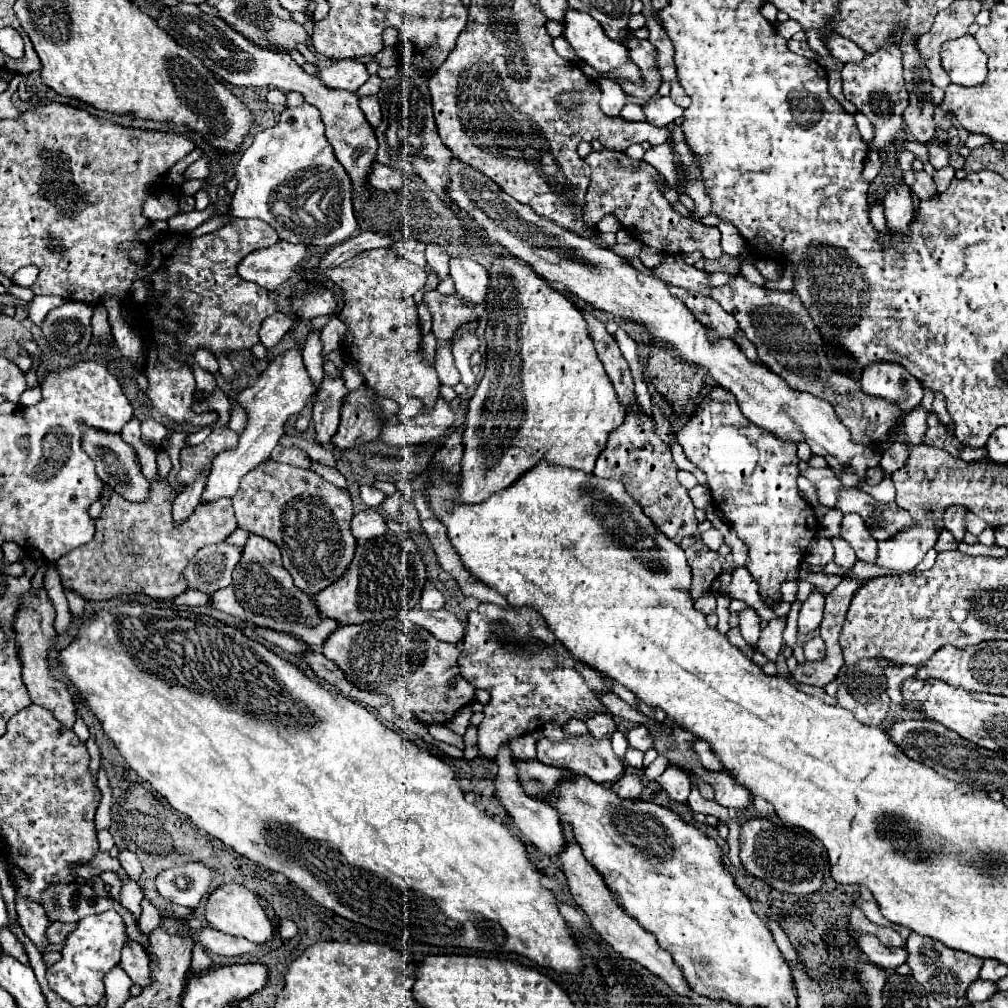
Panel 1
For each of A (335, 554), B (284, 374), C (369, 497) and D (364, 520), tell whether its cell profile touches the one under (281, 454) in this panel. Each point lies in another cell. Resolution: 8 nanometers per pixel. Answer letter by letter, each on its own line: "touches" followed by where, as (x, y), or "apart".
A: touches (291, 465)
B: touches (271, 451)
C: apart
D: apart

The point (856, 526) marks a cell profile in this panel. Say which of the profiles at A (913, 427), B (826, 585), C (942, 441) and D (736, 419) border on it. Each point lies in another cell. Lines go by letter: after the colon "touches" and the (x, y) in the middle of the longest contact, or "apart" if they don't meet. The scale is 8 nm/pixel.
A: apart
B: apart
C: apart
D: apart

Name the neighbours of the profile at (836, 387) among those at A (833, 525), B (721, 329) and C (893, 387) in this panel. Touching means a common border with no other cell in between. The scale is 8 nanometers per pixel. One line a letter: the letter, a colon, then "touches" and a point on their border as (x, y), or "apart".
A: apart
B: touches (725, 310)
C: touches (879, 398)

